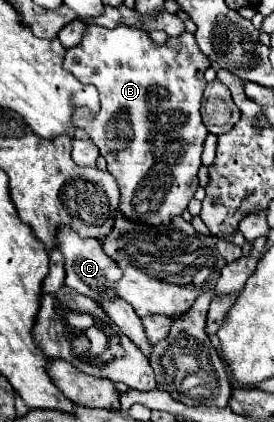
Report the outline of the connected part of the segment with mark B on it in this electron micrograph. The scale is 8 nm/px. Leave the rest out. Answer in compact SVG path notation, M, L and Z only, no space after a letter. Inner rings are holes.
M88 25L80 45L66 51L64 69L80 83L94 85L100 93L98 115L82 117L82 111L78 111L74 113L74 125L90 135L94 145L100 149L100 155L106 159L108 171L116 177L122 193L120 213L126 219L154 227L168 225L172 217L186 211L190 199L194 197L198 189L198 169L202 167L200 155L208 135L200 117L200 99L206 87L204 71L208 67L210 59L198 51L192 33L168 37L166 45L158 45L146 31L126 25L118 25L116 29Z

